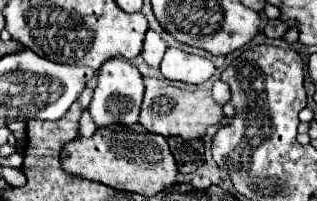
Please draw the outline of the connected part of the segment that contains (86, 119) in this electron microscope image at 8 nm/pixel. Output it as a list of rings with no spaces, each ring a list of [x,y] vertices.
[[[84,110],[84,114],[80,116],[80,136],[92,136],[96,132],[96,124],[90,116],[88,110]]]

